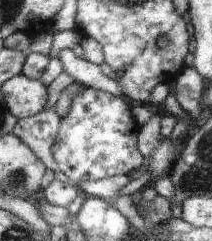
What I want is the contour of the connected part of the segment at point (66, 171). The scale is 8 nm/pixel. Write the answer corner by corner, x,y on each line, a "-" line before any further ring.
85,87
73,98
67,115
60,120
57,138
52,146
55,164
59,166
61,176
74,184
85,180
105,180
121,174
129,174
143,166
143,158
137,150
137,134
135,122
131,116
129,104
123,97
109,94
108,91

